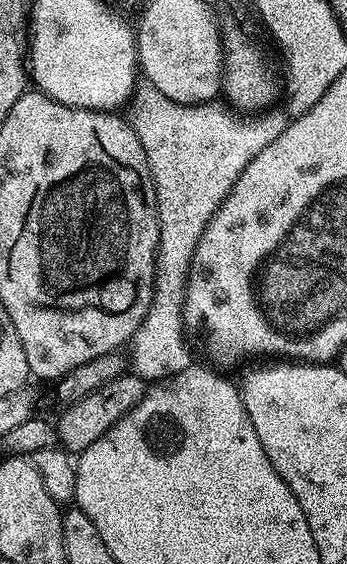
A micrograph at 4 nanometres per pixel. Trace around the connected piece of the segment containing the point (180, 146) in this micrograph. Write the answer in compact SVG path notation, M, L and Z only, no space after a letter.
M147 83L135 86L130 97L131 103L130 124L138 135L138 143L142 143L142 151L146 151L150 175L156 188L160 238L156 248L156 280L152 302L148 314L130 340L130 369L146 383L155 383L187 369L194 361L184 343L182 310L188 269L192 266L196 244L204 234L208 220L216 213L250 159L254 159L262 147L274 143L274 139L282 135L290 118L283 111L266 111L253 119L245 119L220 103L174 103L174 99L166 99L162 91Z

